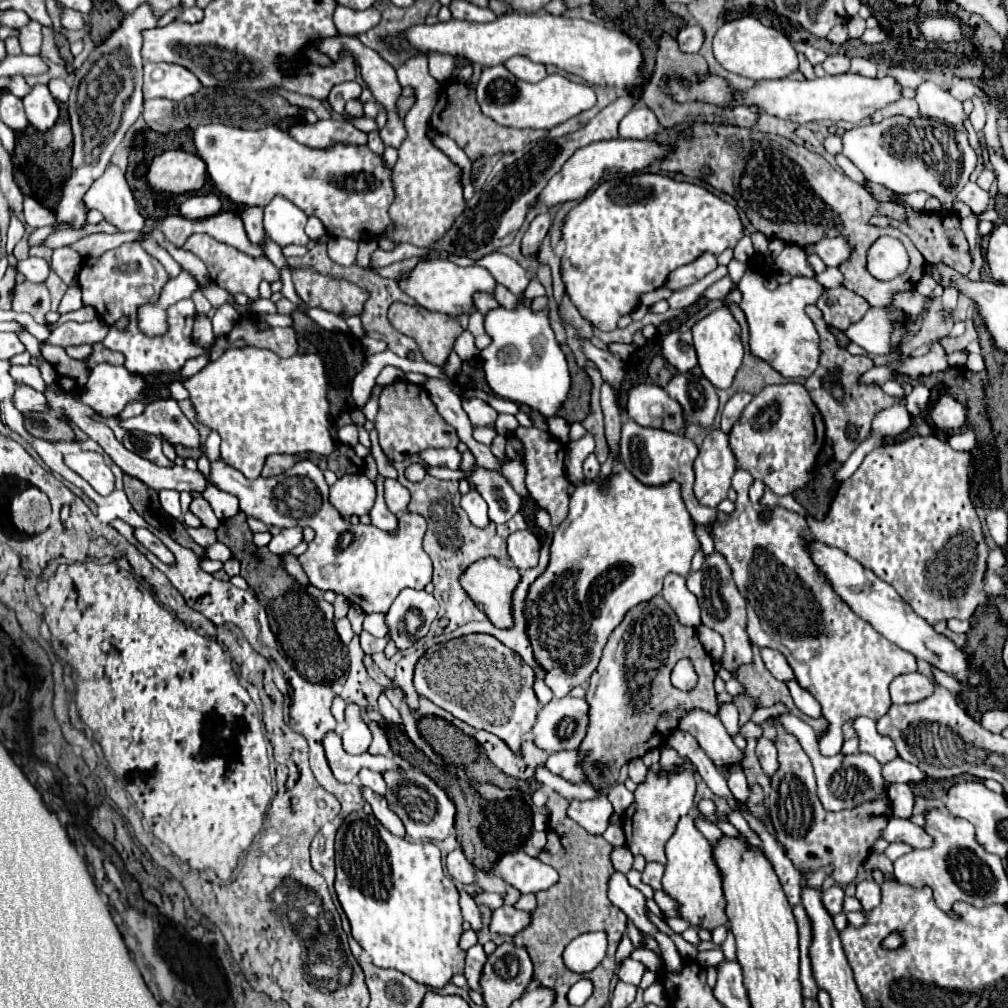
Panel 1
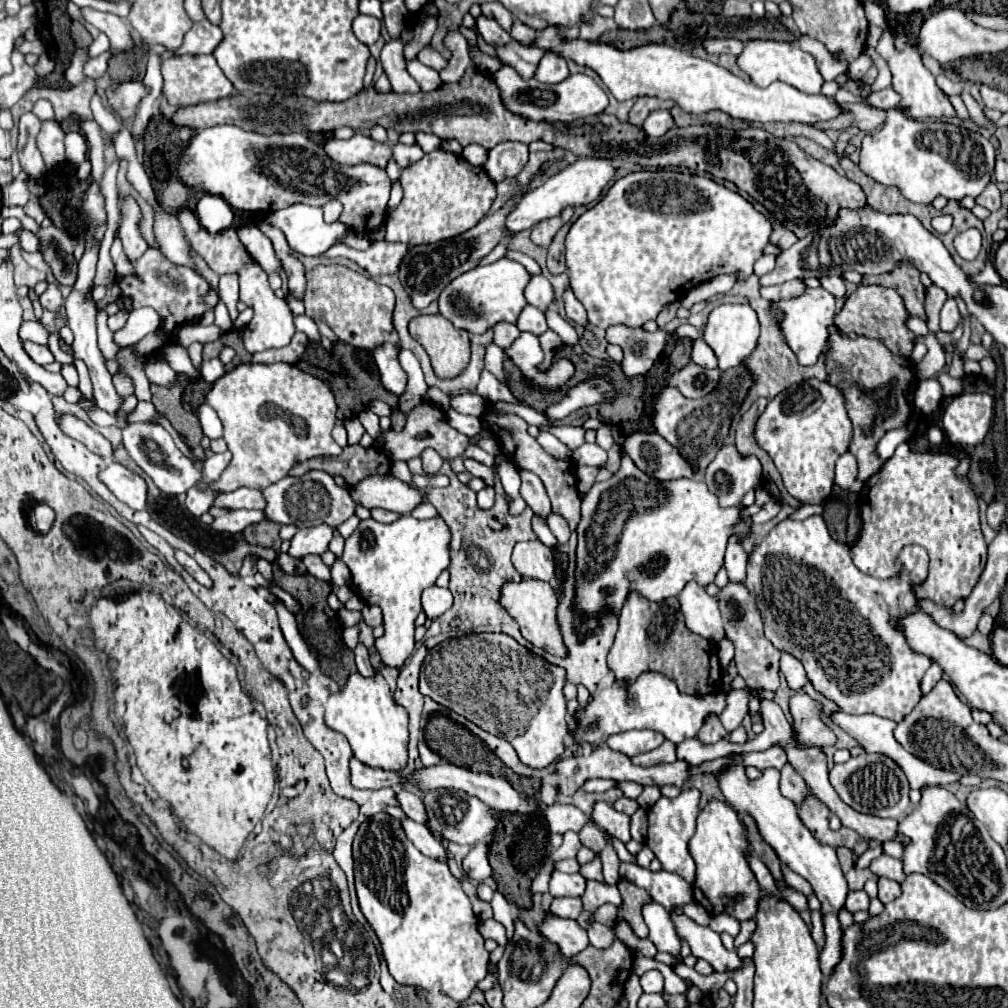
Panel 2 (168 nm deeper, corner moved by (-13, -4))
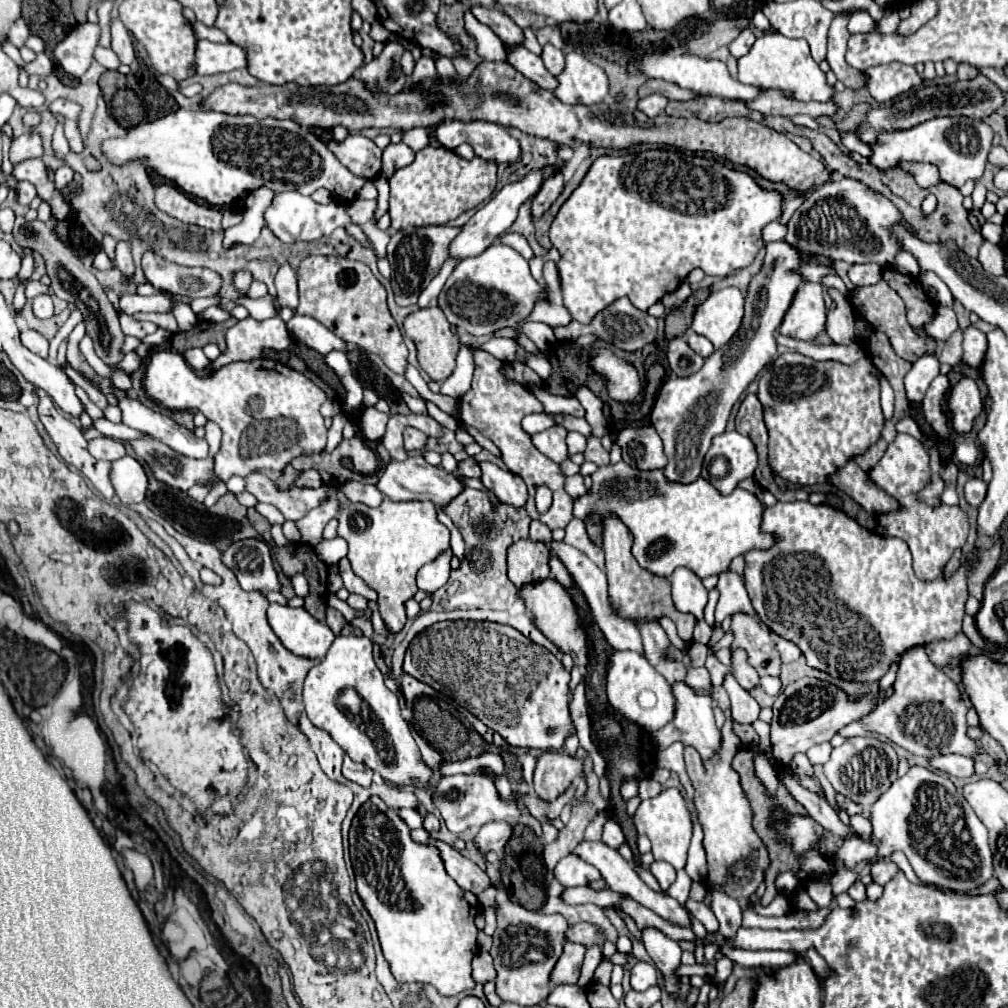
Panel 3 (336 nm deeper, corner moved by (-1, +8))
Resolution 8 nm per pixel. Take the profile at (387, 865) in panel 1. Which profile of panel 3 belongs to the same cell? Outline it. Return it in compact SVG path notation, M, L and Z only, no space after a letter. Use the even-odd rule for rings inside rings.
M371 796L351 822L349 854L357 894L377 926L383 956L389 962L391 974L399 982L431 984L443 996L455 996L463 990L471 990L475 986L475 980L471 978L471 960L477 952L477 928L473 920L481 912L481 904L475 894L461 890L445 872L439 852L431 846L415 844L409 836L409 826L399 818L399 814L379 796Z

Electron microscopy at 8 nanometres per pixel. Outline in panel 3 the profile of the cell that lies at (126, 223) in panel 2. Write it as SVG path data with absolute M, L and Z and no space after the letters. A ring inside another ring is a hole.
M119 240L115 248L115 264L123 272L123 276L133 276L133 258L131 258L131 244L129 240Z

